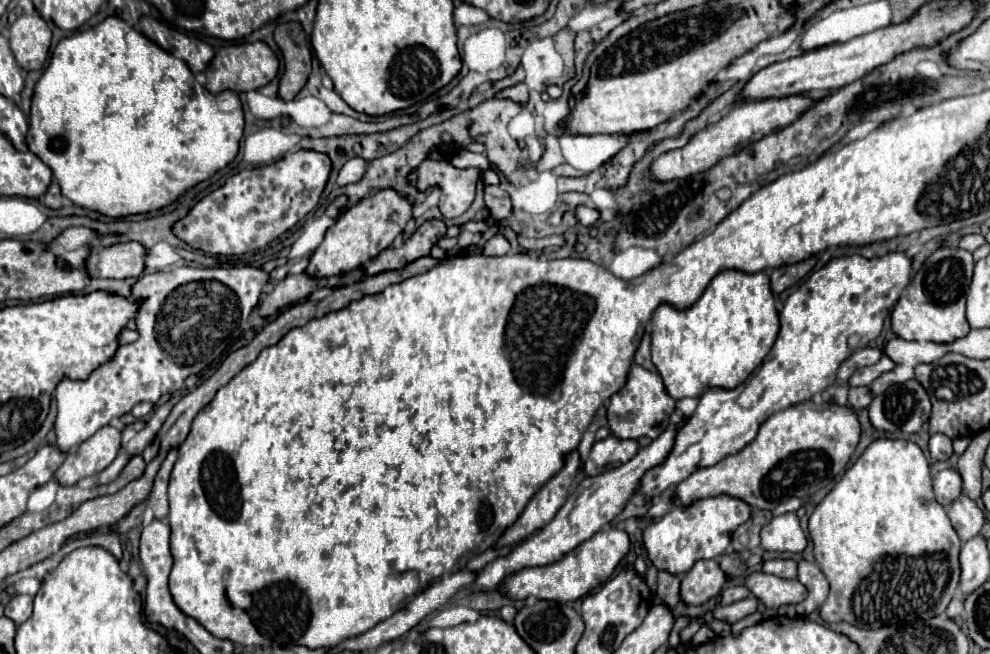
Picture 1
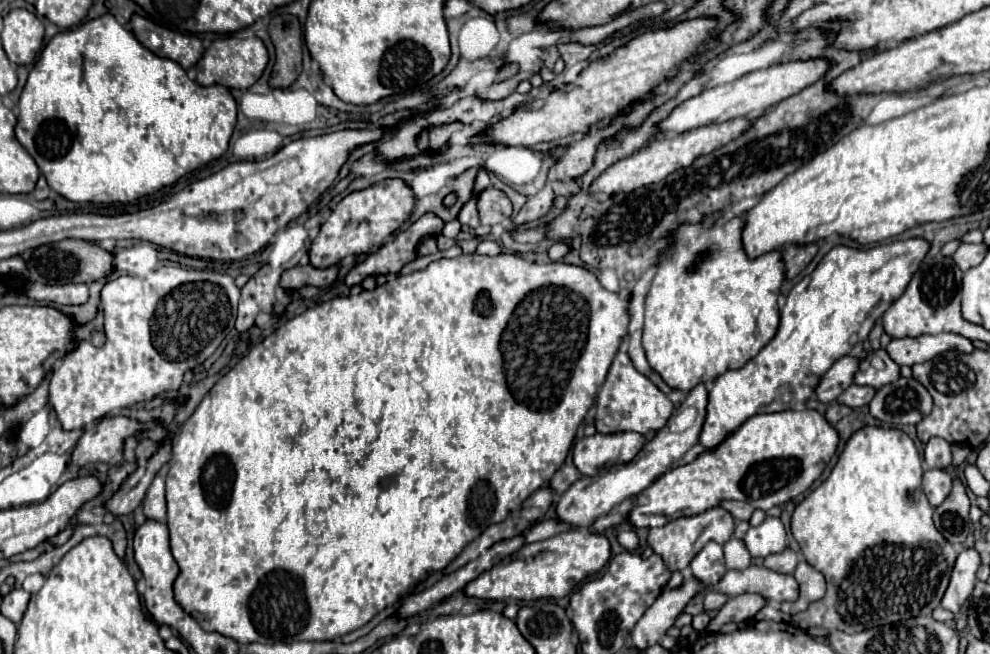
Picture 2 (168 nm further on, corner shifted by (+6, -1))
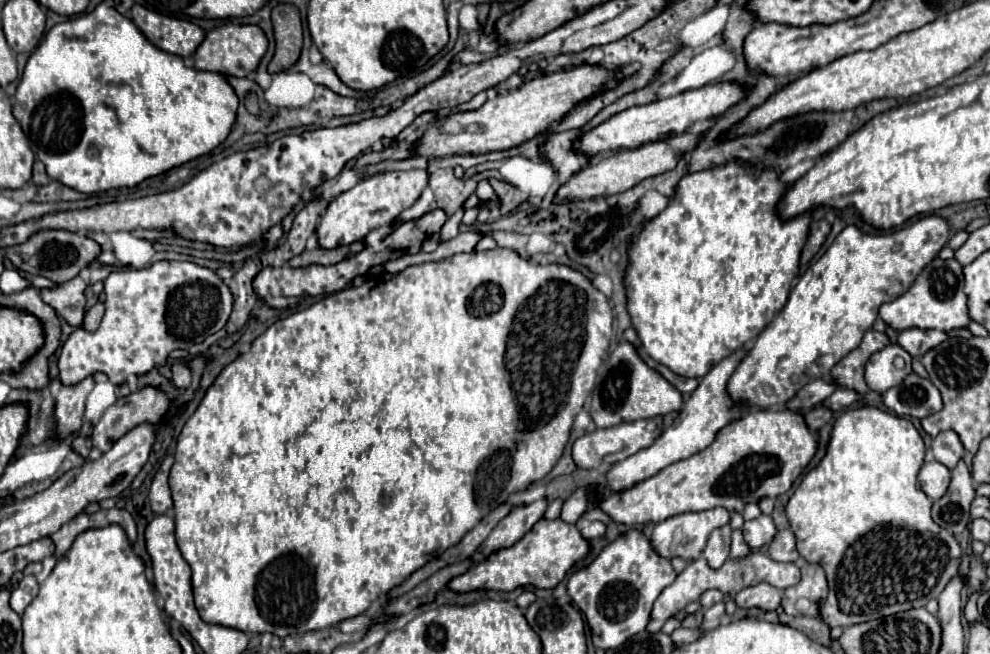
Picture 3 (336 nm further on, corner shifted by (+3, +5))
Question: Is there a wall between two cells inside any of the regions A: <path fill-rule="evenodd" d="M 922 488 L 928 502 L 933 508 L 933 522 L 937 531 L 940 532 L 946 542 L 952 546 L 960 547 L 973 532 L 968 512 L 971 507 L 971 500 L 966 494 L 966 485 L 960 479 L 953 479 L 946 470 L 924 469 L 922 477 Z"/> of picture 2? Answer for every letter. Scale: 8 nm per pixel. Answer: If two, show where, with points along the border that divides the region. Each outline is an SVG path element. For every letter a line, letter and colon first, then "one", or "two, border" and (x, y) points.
A: two, border (953, 479), (947, 495), (933, 508)

